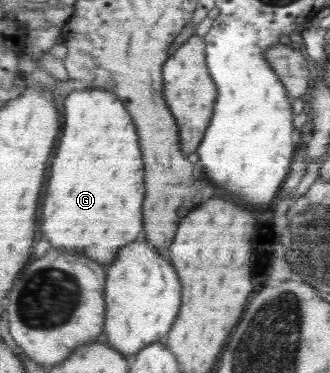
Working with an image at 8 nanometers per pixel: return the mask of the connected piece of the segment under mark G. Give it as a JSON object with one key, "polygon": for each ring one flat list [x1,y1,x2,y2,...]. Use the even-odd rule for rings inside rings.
{"polygon":[[104,89,74,90,64,99,64,123,60,144,50,165,50,177,42,201,40,233,54,249,68,249,88,255,96,263,107,267,116,259,118,251,134,243,142,233,142,199,144,199,144,167,139,149,138,133,130,113,122,101]]}

